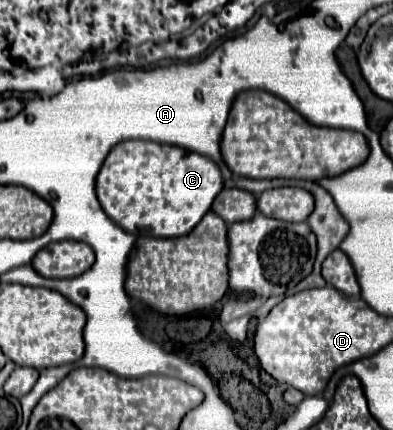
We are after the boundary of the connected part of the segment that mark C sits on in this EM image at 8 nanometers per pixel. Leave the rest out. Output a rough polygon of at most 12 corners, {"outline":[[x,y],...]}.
{"outline":[[151,140],[111,148],[105,214],[183,236],[223,188],[217,164]]}

